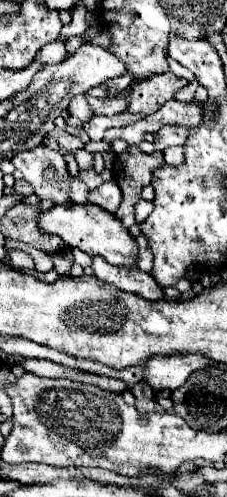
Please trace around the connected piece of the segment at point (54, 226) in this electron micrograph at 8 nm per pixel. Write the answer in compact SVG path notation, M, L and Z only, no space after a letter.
M93 203L87 205L57 205L39 215L39 227L45 233L59 235L69 247L79 247L89 255L101 255L115 267L137 267L139 247L135 237L123 227L123 223L109 211L95 207Z

